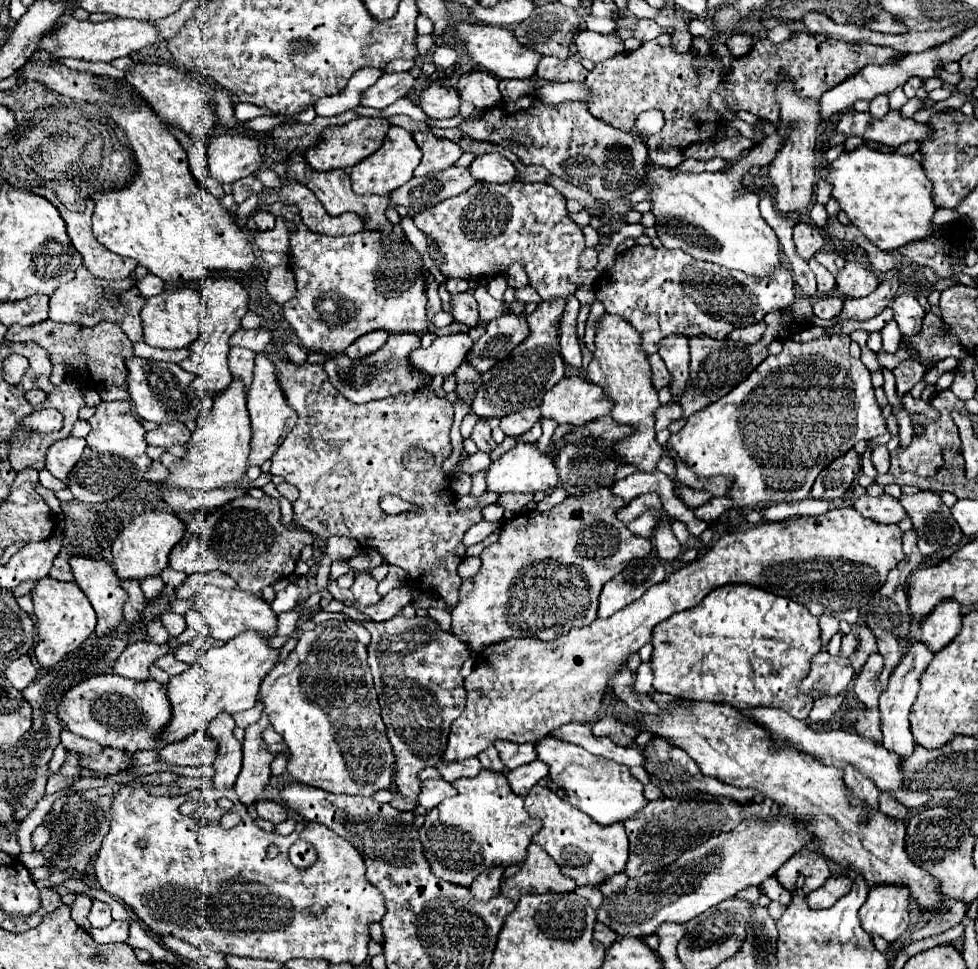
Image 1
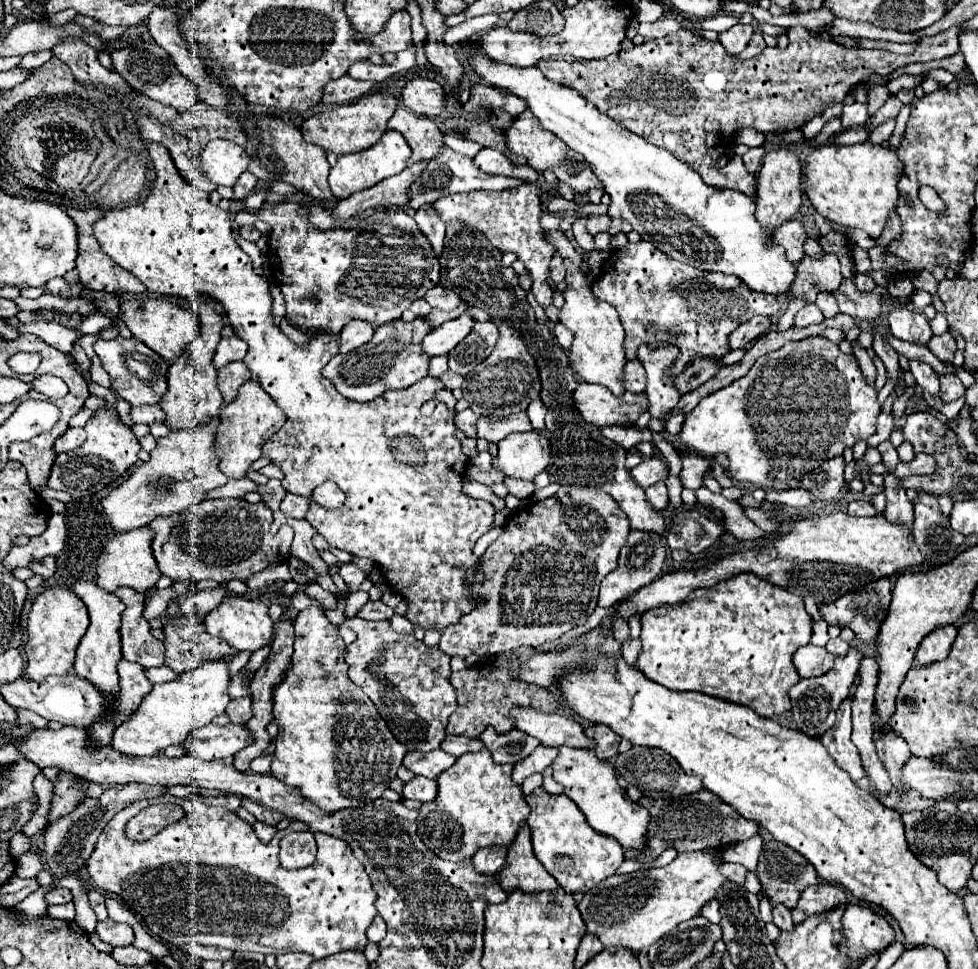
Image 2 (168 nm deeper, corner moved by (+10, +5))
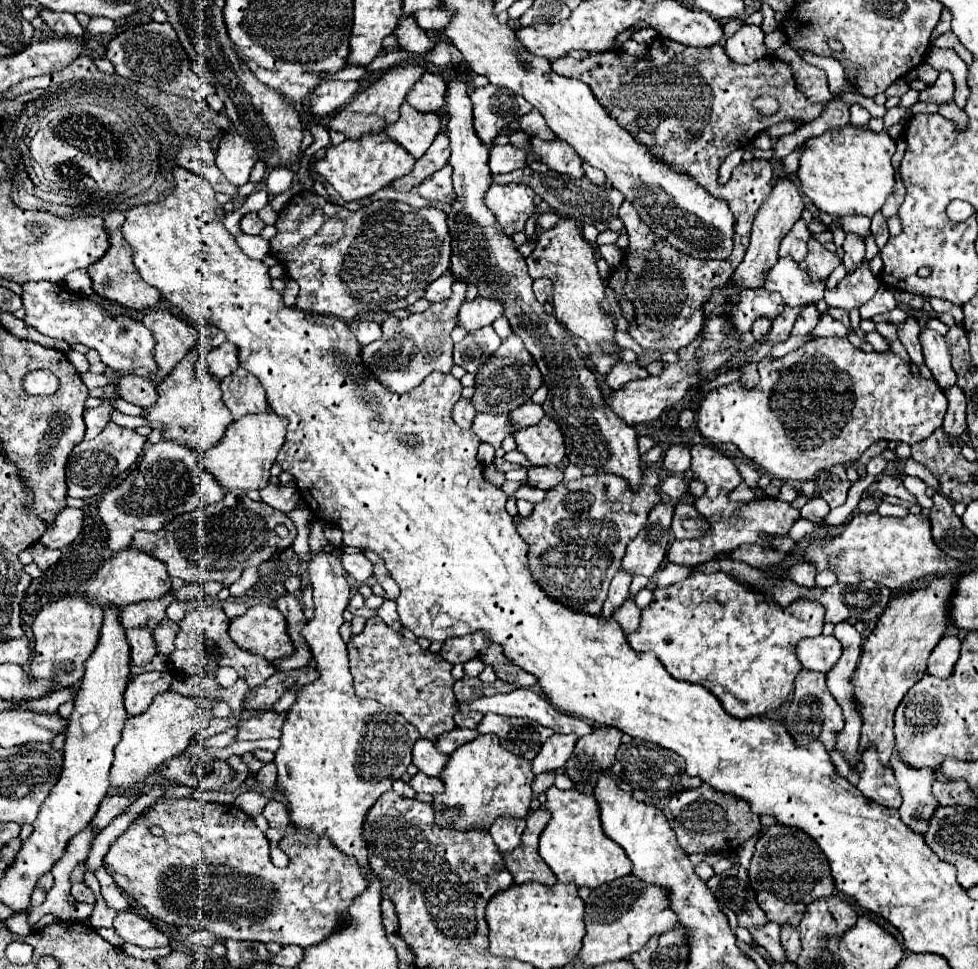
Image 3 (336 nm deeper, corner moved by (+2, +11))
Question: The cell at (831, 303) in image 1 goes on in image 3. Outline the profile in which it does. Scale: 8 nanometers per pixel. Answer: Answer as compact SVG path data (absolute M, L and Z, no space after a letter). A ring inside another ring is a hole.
M808 305L808 307L804 307L800 311L800 315L798 315L798 319L796 319L796 323L794 323L794 327L792 327L790 333L792 335L808 335L816 327L818 319L820 319L818 309L814 305Z

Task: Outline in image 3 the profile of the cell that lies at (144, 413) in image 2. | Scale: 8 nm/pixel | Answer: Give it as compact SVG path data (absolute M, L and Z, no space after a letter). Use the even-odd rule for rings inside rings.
M130 373L122 375L120 383L118 383L118 391L120 391L118 393L120 399L134 403L142 409L156 403L156 385L152 385L152 381L144 379L144 377L132 377Z

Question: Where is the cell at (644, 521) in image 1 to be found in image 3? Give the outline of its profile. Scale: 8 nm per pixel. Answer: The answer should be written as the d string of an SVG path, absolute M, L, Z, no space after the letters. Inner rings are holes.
M670 475L668 479L662 481L660 491L662 491L664 495L668 495L668 497L682 497L682 495L688 493L690 489L688 489L688 483L684 481L684 477L680 477L680 475Z

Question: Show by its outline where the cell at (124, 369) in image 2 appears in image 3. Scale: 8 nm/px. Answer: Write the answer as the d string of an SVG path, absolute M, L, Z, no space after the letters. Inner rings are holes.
M36 281L36 283L24 283L22 285L22 303L26 311L26 325L38 329L40 333L64 339L66 343L82 343L90 349L96 349L100 359L120 373L134 373L138 377L148 379L150 373L156 371L154 363L154 339L152 333L140 323L130 317L110 317L98 309L94 301L88 301L86 297L80 297L72 291L66 291L66 287L50 281Z

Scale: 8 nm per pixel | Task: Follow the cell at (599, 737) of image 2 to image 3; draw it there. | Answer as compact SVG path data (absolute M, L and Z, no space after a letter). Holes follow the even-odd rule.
M598 727L590 735L578 739L572 757L564 765L564 771L572 779L576 791L594 795L600 773L608 771L614 763L620 737L622 733L614 727Z

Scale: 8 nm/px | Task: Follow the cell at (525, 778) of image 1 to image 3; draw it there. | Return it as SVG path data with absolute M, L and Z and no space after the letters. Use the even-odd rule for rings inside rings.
M552 735L542 745L536 759L532 761L534 775L560 769L568 761L568 757L572 755L576 741L578 741L578 737L572 737L572 735Z

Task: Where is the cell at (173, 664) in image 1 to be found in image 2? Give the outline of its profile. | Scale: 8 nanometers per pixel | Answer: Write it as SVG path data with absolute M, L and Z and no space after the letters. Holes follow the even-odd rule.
M120 587L116 595L124 601L126 611L122 613L122 657L136 661L142 667L164 665L164 645L150 633L150 625L144 619L144 595L132 591L130 587Z

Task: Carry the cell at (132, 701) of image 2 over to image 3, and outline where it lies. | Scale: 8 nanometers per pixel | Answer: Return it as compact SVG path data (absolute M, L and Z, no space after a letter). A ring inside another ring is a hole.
M140 673L136 675L126 691L124 691L124 705L126 705L126 713L128 717L136 717L140 713L144 713L144 709L148 709L148 705L154 701L156 695L164 693L170 689L172 683L172 675L170 673Z

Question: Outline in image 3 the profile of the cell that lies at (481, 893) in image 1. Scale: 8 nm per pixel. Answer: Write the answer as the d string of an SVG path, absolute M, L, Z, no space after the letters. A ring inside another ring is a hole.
M498 817L494 821L494 825L490 827L490 835L492 835L494 843L498 845L500 853L512 851L520 843L520 837L524 833L524 827L526 827L526 819Z

